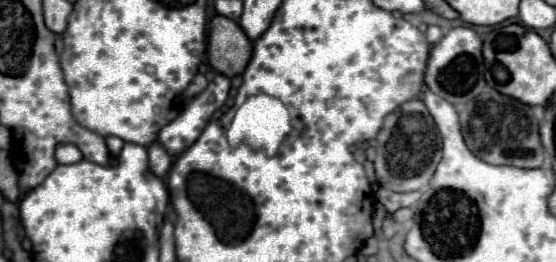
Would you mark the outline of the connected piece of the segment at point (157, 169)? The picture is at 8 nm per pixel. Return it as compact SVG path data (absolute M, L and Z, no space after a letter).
M159 143L149 145L149 169L153 175L157 175L159 179L165 179L169 173L171 161L173 159L167 155L167 151Z

